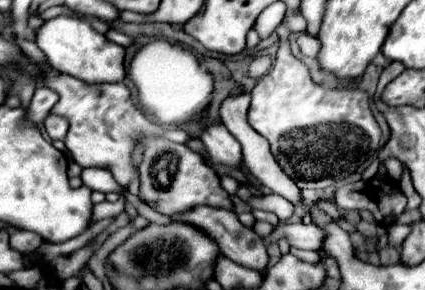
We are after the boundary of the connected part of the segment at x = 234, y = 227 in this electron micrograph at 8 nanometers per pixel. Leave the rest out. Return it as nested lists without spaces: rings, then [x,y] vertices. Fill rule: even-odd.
[[[197,206],[193,208],[191,212],[185,212],[181,216],[175,216],[173,220],[183,220],[183,222],[189,222],[197,228],[201,228],[207,236],[211,236],[219,248],[221,248],[221,254],[227,256],[229,260],[233,260],[235,264],[239,266],[245,266],[245,268],[255,268],[255,270],[265,270],[267,262],[269,262],[269,254],[261,242],[261,238],[251,230],[251,228],[245,228],[235,212],[229,212],[229,210],[215,210],[215,208],[209,208],[209,206]]]

